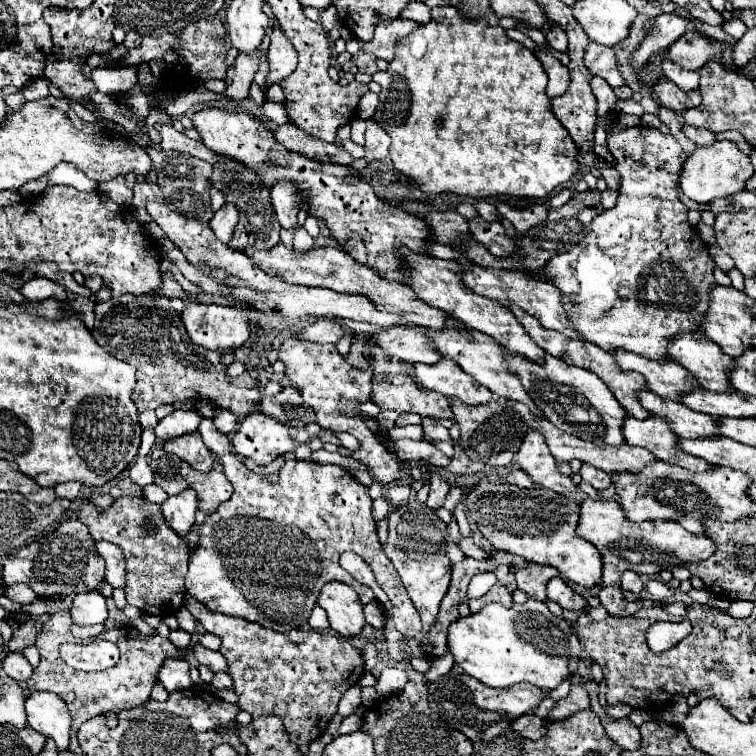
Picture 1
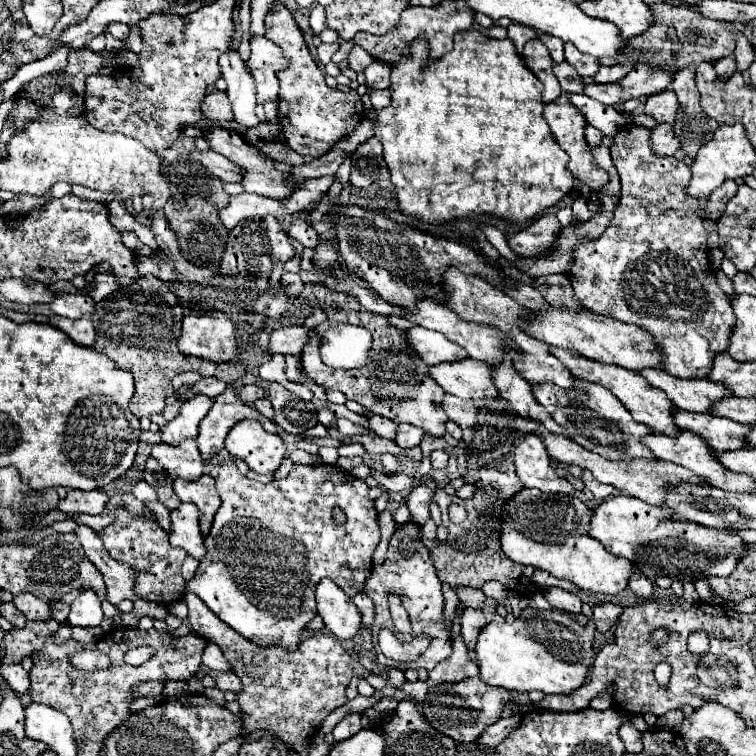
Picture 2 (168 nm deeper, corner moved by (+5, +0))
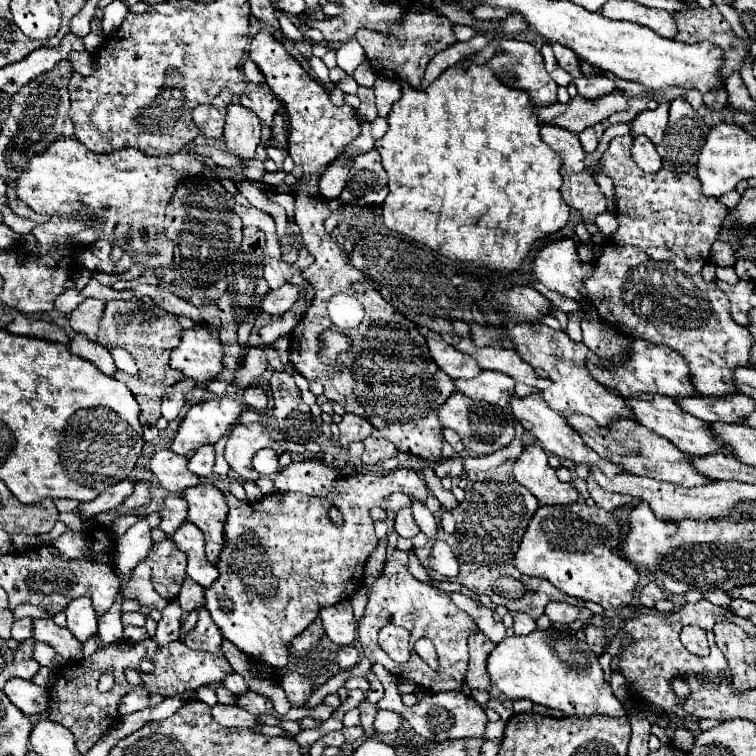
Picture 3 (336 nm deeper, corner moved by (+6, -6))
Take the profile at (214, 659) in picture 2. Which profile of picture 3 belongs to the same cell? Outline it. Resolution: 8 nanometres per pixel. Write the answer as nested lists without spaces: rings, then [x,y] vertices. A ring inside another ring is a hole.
[[[233,672],[233,674],[229,674],[227,678],[225,678],[225,688],[229,688],[233,694],[243,694],[243,692],[247,692],[247,684],[245,684],[245,680],[243,680],[243,676],[239,676],[237,672]]]

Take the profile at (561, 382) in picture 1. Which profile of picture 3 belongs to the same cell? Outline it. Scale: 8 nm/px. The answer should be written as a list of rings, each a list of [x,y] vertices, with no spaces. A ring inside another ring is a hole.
[[[579,414],[567,416],[567,420],[579,432],[579,436],[585,440],[585,444],[591,450],[611,460],[613,464],[623,466],[625,472],[655,478],[655,480],[665,480],[677,486],[699,486],[699,484],[711,482],[709,478],[703,478],[701,472],[695,472],[695,468],[691,468],[691,454],[681,452],[667,438],[657,436],[645,426],[633,424],[631,420],[617,420],[613,428],[599,428],[595,420],[591,420],[591,416],[579,416]]]

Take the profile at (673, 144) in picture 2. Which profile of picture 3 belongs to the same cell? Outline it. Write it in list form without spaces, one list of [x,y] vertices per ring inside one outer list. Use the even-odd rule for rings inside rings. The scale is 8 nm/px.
[[[635,136],[633,138],[631,156],[637,162],[637,166],[645,172],[657,172],[661,168],[661,158],[659,158],[655,146],[651,144],[651,140],[647,140],[645,136]]]

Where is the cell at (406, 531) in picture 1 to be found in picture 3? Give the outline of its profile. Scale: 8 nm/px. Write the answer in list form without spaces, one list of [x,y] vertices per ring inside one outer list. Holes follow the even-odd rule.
[[[401,550],[393,552],[393,556],[387,560],[387,564],[383,568],[383,574],[367,590],[369,590],[369,602],[367,602],[363,618],[359,620],[359,632],[357,632],[363,654],[371,662],[383,664],[399,680],[411,680],[413,684],[417,684],[419,688],[425,688],[427,692],[429,690],[431,692],[449,692],[449,690],[461,692],[463,682],[465,682],[467,660],[469,660],[467,638],[471,636],[471,632],[479,630],[477,624],[471,620],[471,616],[465,614],[463,610],[459,610],[451,602],[449,594],[445,594],[443,590],[415,580],[413,574],[409,572],[409,554],[401,552]],[[387,624],[397,624],[397,626],[403,626],[405,630],[409,630],[411,644],[417,638],[433,640],[433,644],[437,648],[439,668],[433,670],[427,662],[423,662],[417,656],[417,652],[413,652],[413,648],[411,648],[411,658],[405,664],[397,664],[391,658],[387,658],[387,654],[381,650],[379,642],[375,642],[377,632]]]

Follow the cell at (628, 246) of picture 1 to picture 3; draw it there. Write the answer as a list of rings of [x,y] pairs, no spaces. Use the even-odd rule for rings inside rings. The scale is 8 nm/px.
[[[629,134],[615,136],[601,158],[601,172],[613,180],[619,230],[611,236],[611,246],[603,246],[593,276],[585,280],[587,298],[605,322],[613,324],[625,336],[641,338],[651,344],[667,344],[667,348],[679,352],[689,362],[691,378],[699,394],[735,394],[733,370],[737,366],[751,366],[751,334],[731,320],[731,304],[717,284],[701,278],[701,268],[709,260],[711,246],[729,210],[717,198],[703,196],[699,180],[691,174],[675,174],[665,168],[655,174],[643,172],[631,158],[631,142],[633,138]]]

